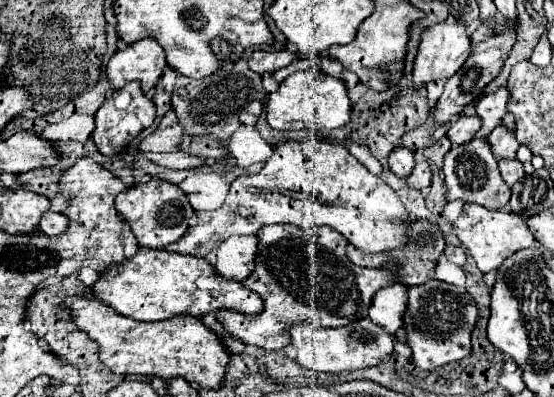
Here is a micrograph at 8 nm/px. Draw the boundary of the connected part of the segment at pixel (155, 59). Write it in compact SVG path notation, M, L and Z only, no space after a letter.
M144 38L136 44L130 44L126 50L118 50L108 62L106 76L114 90L120 90L132 80L138 80L142 92L154 88L166 68L166 56L162 46L154 38Z

